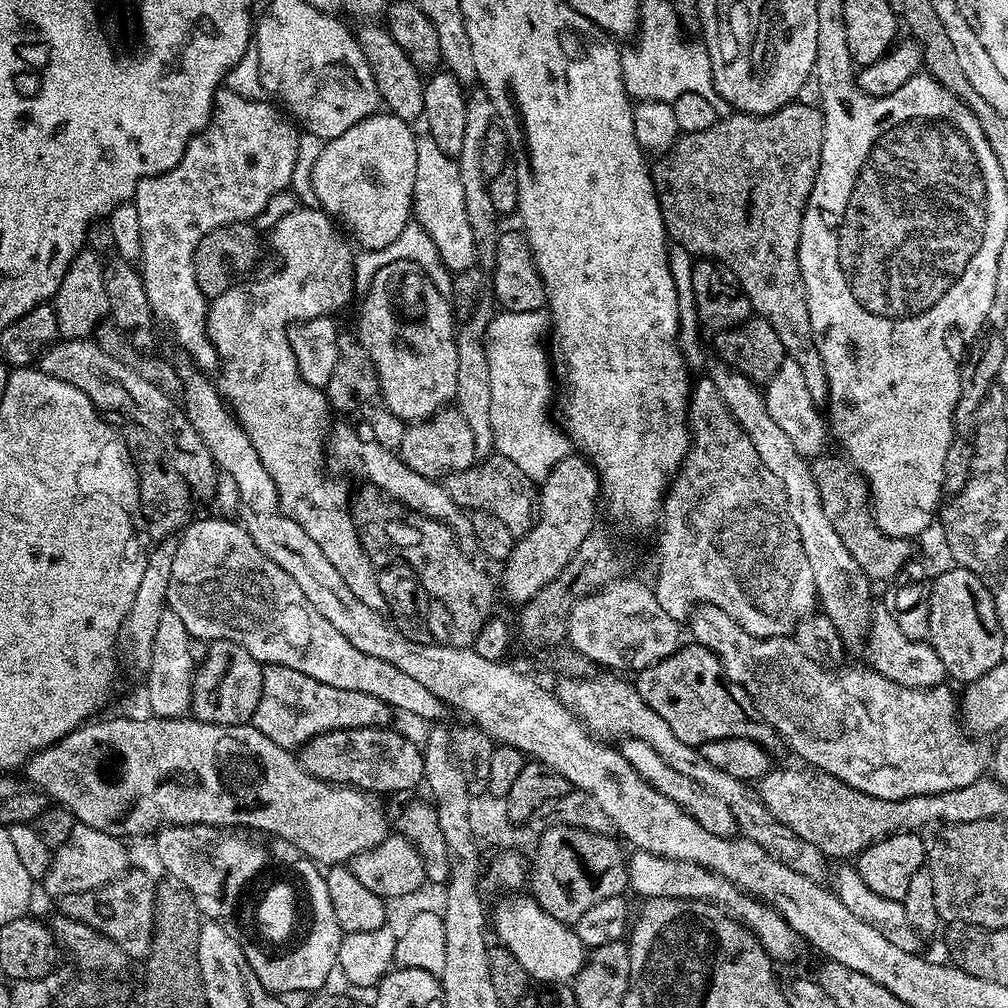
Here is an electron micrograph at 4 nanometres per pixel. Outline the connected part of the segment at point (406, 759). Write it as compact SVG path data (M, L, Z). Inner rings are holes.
M391 727L347 728L318 734L299 749L298 759L309 774L328 784L346 784L361 792L408 792L424 779L424 754L412 740Z

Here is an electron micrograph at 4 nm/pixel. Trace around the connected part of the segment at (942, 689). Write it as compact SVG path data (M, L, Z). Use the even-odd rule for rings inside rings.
M713 604L699 605L691 613L691 624L691 639L695 643L703 646L703 648L711 648L713 654L720 657L720 665L723 666L725 674L731 680L736 681L736 683L744 685L745 690L752 696L752 701L756 704L756 709L763 714L765 722L775 729L777 737L783 743L785 740L804 759L801 761L805 765L818 768L822 772L828 772L831 776L849 784L854 790L870 794L871 797L882 798L884 801L898 801L906 797L928 796L930 793L949 792L952 789L961 789L962 786L972 785L973 782L981 779L985 775L988 768L987 751L985 750L984 752L982 750L979 741L972 739L960 729L958 700L956 694L953 694L948 688L949 685L936 685L924 689L914 688L901 686L896 682L892 682L868 666L863 666L864 668L840 666L835 670L826 668L823 664L806 658L806 654L802 654L802 650L798 650L795 639L787 636L755 636L754 634L750 634L746 630L742 630L742 626L738 626L734 622L734 618L730 618L730 614L718 610L718 606L714 606Z

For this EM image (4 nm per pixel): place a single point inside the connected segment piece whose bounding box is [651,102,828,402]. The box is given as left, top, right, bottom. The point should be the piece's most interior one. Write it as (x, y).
(736, 193)

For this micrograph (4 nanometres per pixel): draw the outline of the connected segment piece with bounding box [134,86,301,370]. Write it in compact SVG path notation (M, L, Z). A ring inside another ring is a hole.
M227 86L221 87L212 105L212 119L197 136L192 137L178 166L174 166L169 172L148 176L138 182L136 187L134 203L142 230L138 271L144 279L146 298L152 307L153 317L168 327L177 346L201 370L215 369L218 361L208 337L209 301L198 290L198 282L194 282L194 250L207 232L255 221L272 200L272 195L289 187L288 183L296 172L296 159L300 156L301 133L297 125L275 103L260 99L242 98L242 94L234 94L234 90Z

